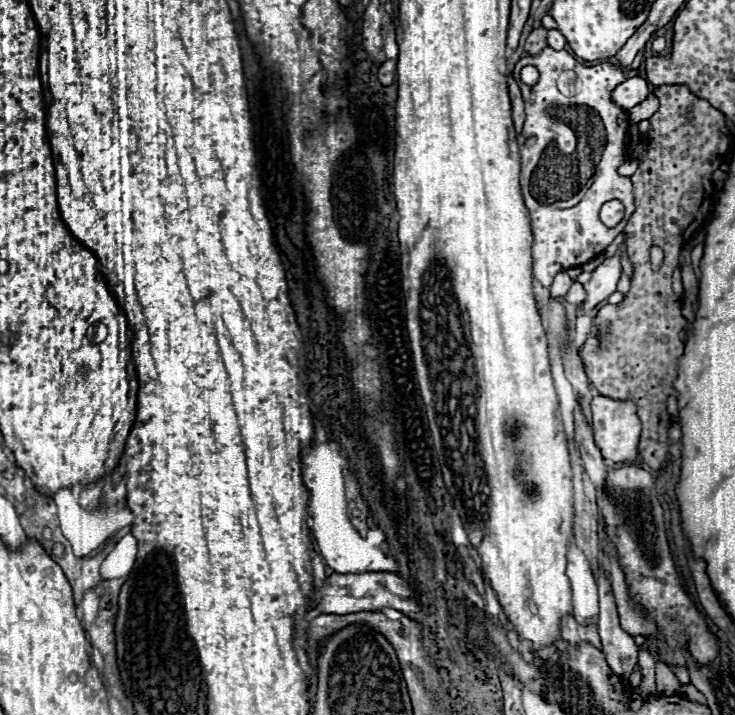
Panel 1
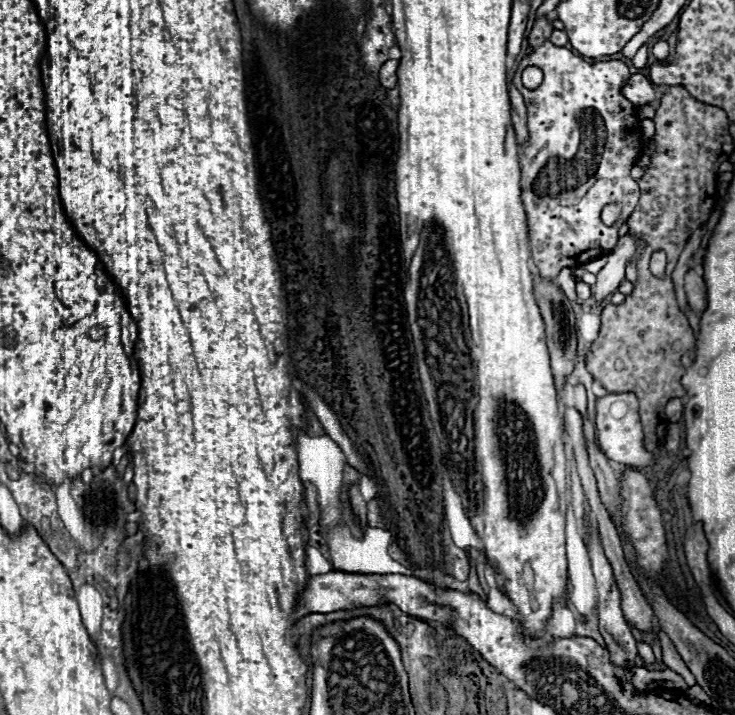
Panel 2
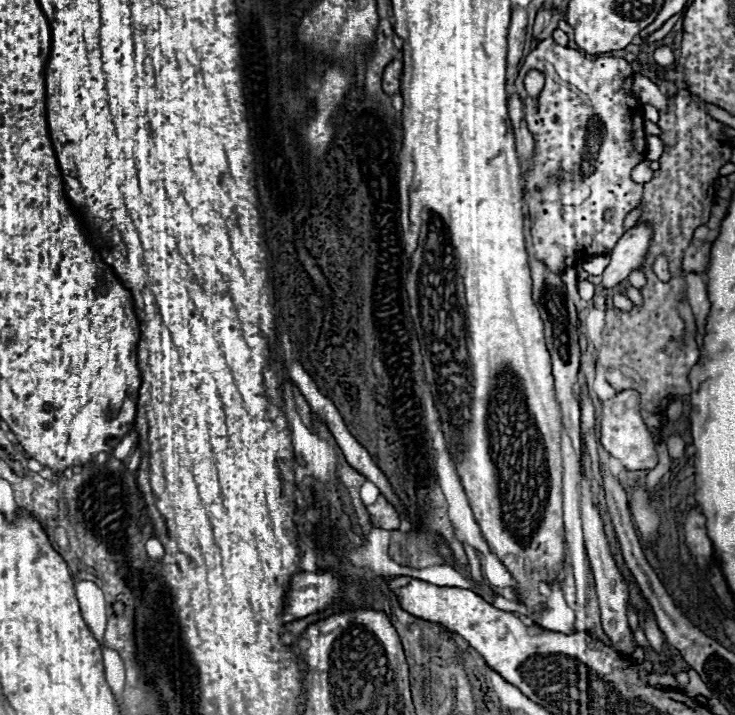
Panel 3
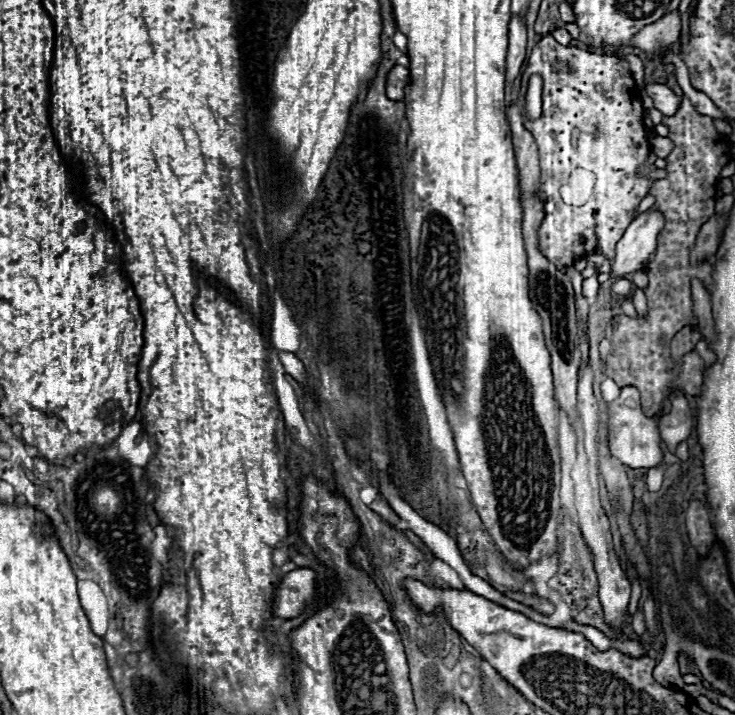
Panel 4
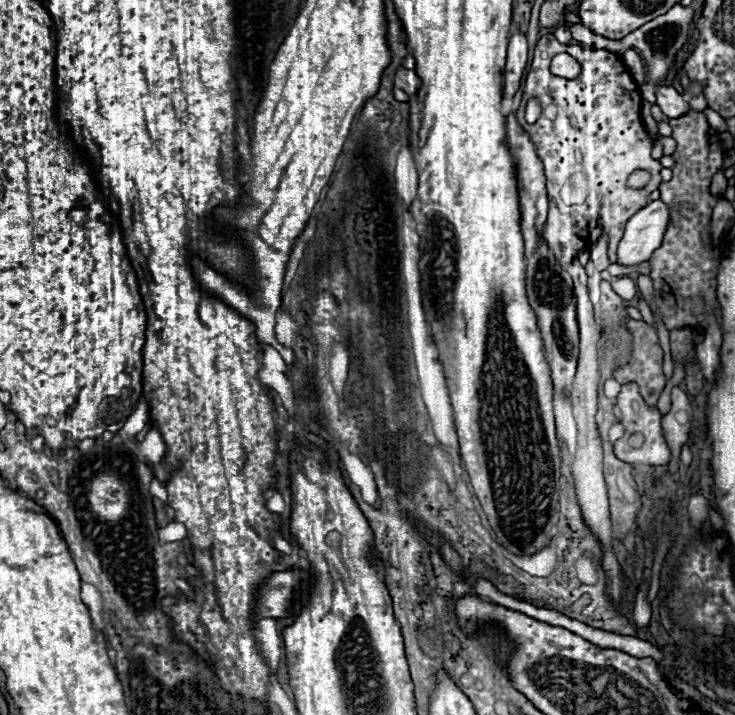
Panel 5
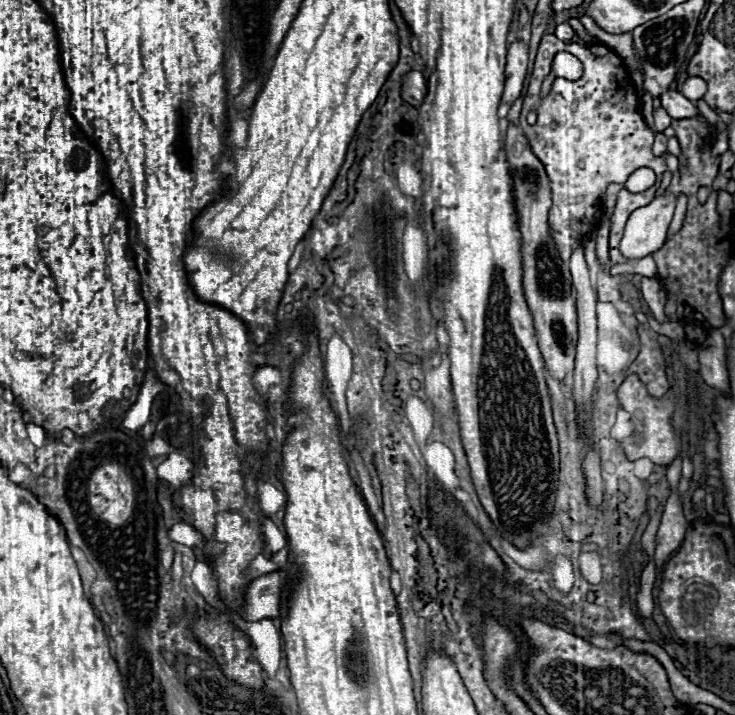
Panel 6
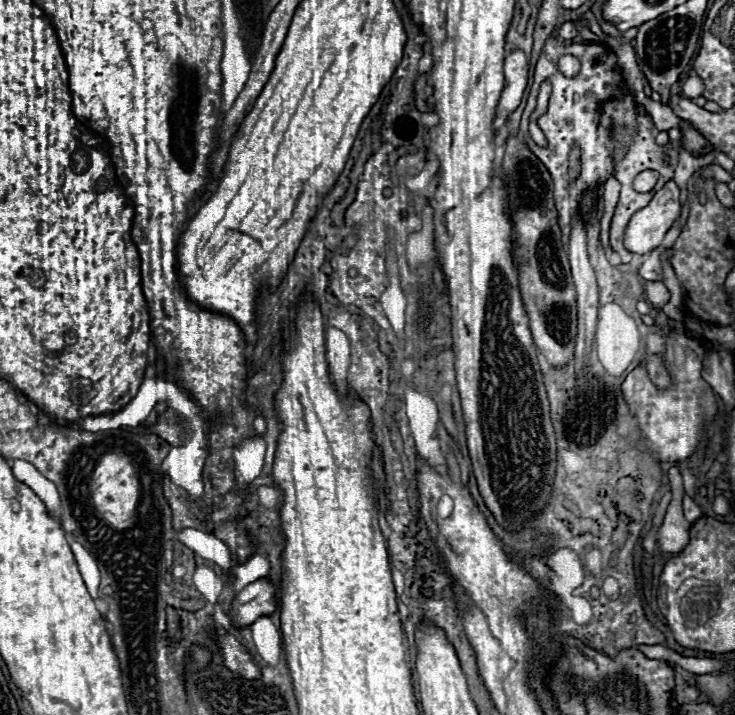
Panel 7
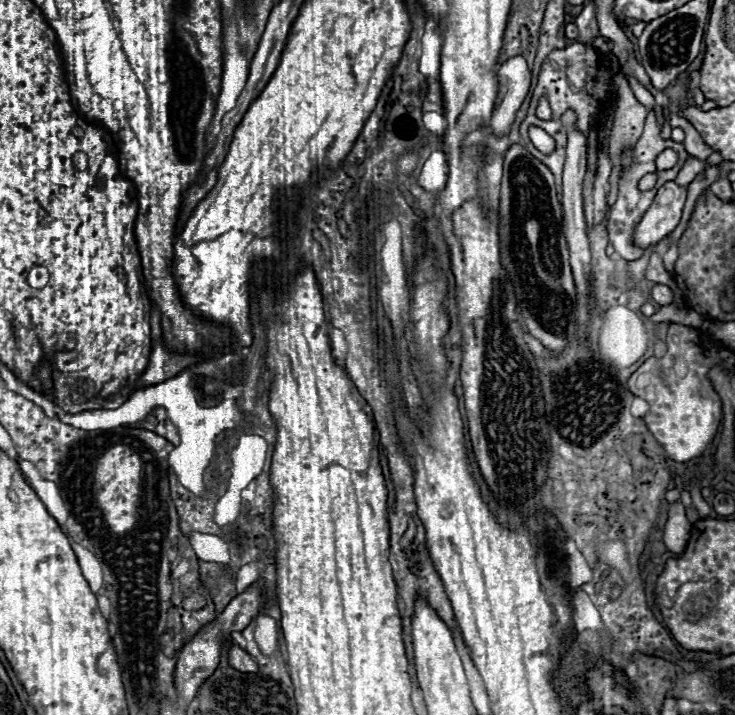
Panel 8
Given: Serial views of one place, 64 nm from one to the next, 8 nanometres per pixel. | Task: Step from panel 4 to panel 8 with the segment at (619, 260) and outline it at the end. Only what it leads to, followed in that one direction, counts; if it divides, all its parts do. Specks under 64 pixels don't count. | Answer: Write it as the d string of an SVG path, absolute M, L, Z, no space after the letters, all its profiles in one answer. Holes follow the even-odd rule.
M666 182L658 190L654 204L648 208L644 218L636 224L634 242L642 248L648 248L666 238L680 224L686 198L688 198L688 186Z

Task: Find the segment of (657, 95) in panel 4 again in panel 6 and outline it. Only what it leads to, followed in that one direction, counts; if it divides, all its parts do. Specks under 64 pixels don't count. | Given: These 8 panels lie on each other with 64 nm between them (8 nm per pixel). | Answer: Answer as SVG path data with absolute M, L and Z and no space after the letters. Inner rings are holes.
M670 90L670 92L662 94L660 100L662 100L662 106L668 110L668 114L670 114L672 118L676 118L676 120L680 120L680 118L698 118L698 116L702 116L702 114L698 112L696 104L690 102L688 98L684 98L680 92Z

